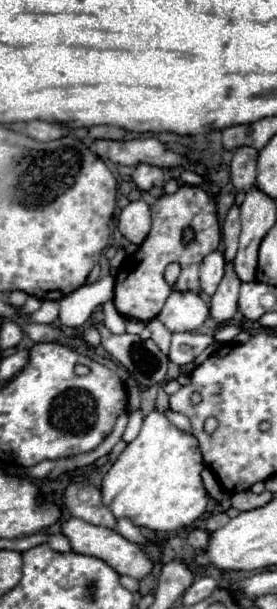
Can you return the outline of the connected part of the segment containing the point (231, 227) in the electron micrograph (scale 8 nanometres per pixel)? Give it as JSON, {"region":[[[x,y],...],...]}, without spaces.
{"region":[[[232,208],[222,224],[222,238],[224,238],[224,256],[228,262],[234,262],[238,250],[238,236],[240,236],[240,218],[236,216],[238,208]]]}

